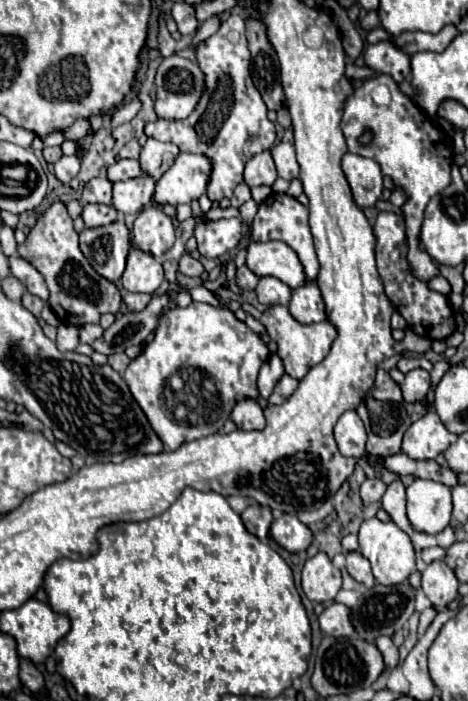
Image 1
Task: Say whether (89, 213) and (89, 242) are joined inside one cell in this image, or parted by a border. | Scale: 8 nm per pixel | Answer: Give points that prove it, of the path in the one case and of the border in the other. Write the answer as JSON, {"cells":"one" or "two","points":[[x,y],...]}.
{"cells":"two","points":[[85,228],[97,228],[100,226],[106,226],[106,224],[111,224],[112,222],[115,222],[120,214]]}

